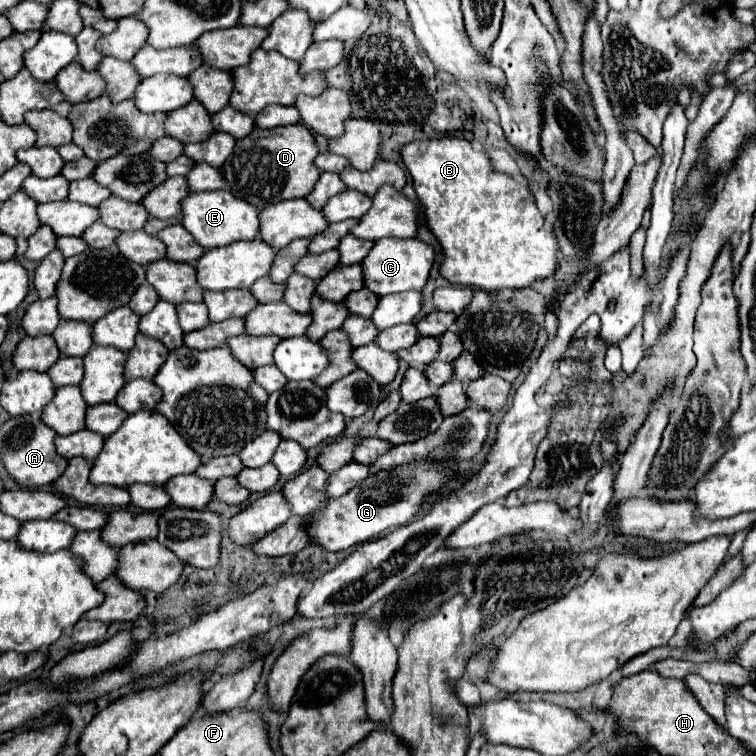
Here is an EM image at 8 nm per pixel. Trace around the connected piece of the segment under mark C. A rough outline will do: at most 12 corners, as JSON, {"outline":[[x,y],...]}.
{"outline":[[379,239],[361,261],[375,295],[421,291],[433,247]]}

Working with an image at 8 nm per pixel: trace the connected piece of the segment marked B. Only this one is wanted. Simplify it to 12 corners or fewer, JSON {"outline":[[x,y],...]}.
{"outline":[[467,139],[403,145],[443,249],[481,291],[557,269],[527,185]]}

